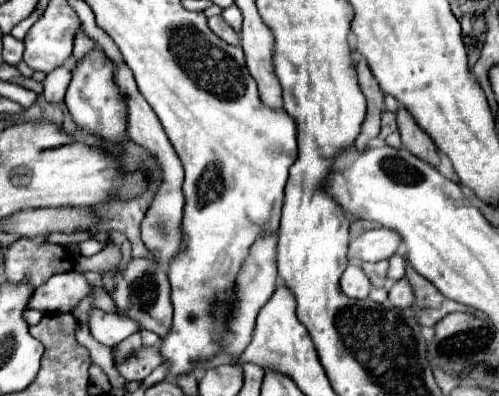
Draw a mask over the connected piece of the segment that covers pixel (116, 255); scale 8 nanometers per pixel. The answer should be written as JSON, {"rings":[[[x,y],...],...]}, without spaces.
{"rings":[[[108,239],[106,247],[104,247],[100,253],[96,253],[96,255],[92,255],[92,257],[78,257],[78,259],[76,259],[74,269],[76,269],[78,273],[96,271],[96,273],[104,275],[104,273],[116,271],[116,267],[118,267],[120,259],[122,259],[120,247],[118,247],[112,239]]]}

